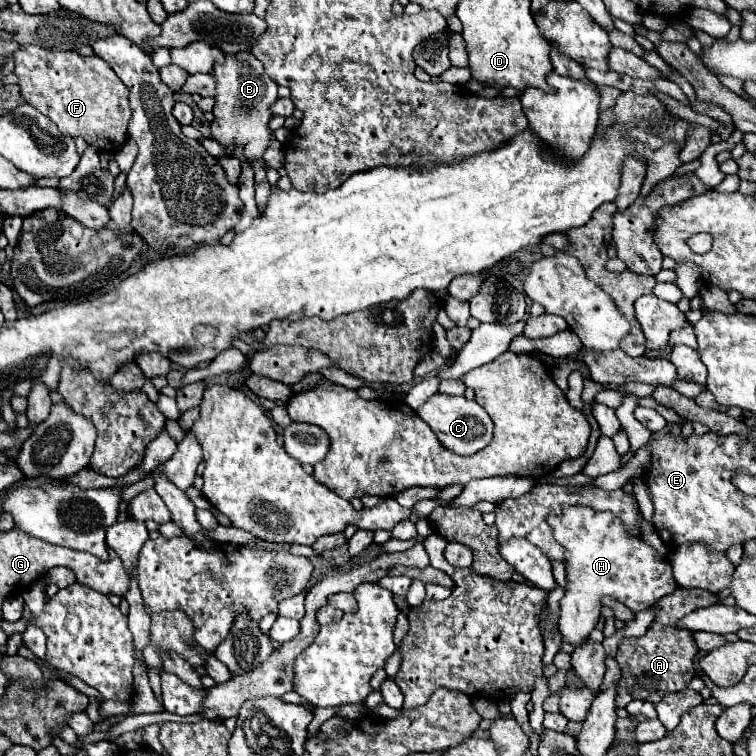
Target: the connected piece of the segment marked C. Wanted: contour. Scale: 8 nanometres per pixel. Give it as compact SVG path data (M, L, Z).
M434 394L430 396L418 410L418 416L432 428L436 438L452 452L460 456L472 456L486 448L492 440L492 420L488 412L476 402L468 400L466 396L450 396L450 394Z

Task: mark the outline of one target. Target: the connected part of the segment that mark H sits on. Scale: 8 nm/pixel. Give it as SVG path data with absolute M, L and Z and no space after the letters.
M566 506L562 516L548 516L548 524L554 530L554 538L566 548L566 592L564 598L560 600L560 634L566 644L578 648L590 632L598 624L600 616L600 598L604 594L616 598L618 602L626 604L630 610L646 610L654 606L660 598L672 594L678 584L674 580L670 562L660 558L652 546L648 546L642 538L632 538L626 536L622 522L612 514L612 512L596 512L586 506Z

